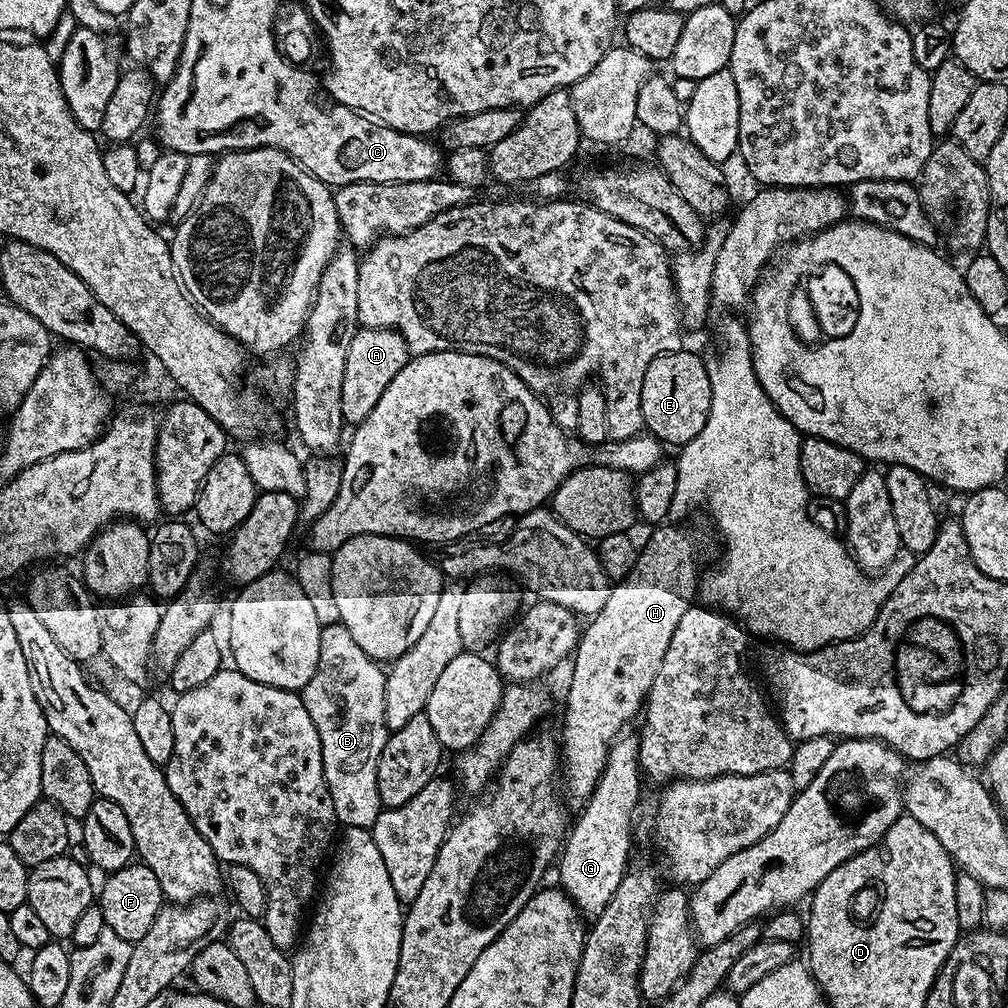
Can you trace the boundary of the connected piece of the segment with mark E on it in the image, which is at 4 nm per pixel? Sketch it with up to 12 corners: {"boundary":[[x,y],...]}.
{"boundary":[[689,350],[650,362],[644,427],[665,445],[698,438],[707,363]]}

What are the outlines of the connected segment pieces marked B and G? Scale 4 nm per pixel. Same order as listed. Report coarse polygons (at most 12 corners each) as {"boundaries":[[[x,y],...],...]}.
{"boundaries":[[[343,622],[302,689],[344,828],[382,810],[386,672]],[[621,735],[558,856],[595,918],[629,871],[640,742]]]}

